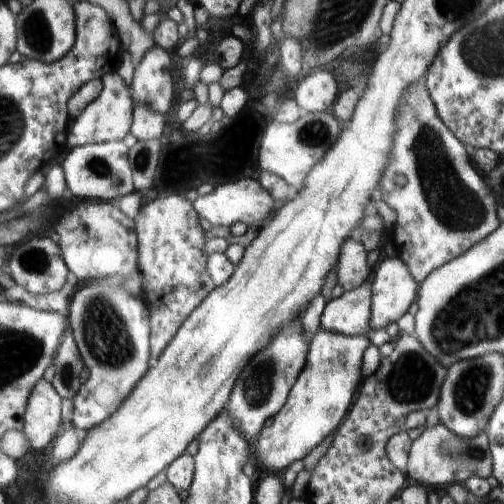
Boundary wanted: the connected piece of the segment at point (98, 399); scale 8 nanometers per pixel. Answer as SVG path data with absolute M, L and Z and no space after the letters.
M117 280L103 284L89 284L81 286L79 292L73 296L71 302L71 316L69 316L69 326L73 328L73 334L77 336L77 346L81 348L81 354L87 362L87 368L91 372L87 384L81 388L77 398L73 400L73 424L81 430L93 430L107 422L111 416L119 412L119 408L125 404L125 400L133 394L133 390L145 380L149 374L149 360L153 358L153 314L145 300L137 298L139 294L131 294L131 286L119 286Z

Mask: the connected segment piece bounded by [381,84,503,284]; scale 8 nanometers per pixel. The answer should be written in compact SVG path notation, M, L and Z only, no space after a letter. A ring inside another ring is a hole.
M417 84L409 88L401 104L397 124L399 124L399 132L397 132L391 164L381 184L381 196L397 212L397 226L395 226L395 240L399 246L397 258L401 258L409 266L413 278L419 284L423 284L433 272L437 272L451 260L465 256L477 244L481 244L491 234L495 234L503 222L499 222L497 216L497 202L493 196L493 188L477 172L475 160L471 160L465 142L459 140L459 136L441 118L437 104L429 94L427 84Z

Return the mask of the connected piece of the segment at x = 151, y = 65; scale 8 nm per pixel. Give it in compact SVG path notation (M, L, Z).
M151 48L151 52L135 68L131 84L135 104L149 104L161 114L175 106L175 80L171 74L171 64L173 58L165 48Z

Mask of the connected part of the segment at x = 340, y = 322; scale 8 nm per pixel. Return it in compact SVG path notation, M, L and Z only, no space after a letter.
M373 280L361 288L345 292L341 298L331 300L321 318L321 330L329 334L343 334L349 338L367 336L373 318Z

